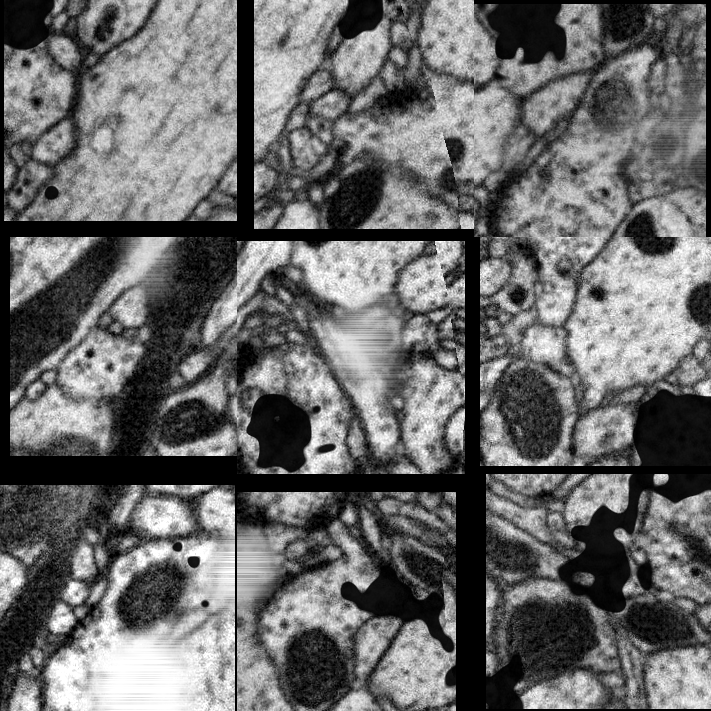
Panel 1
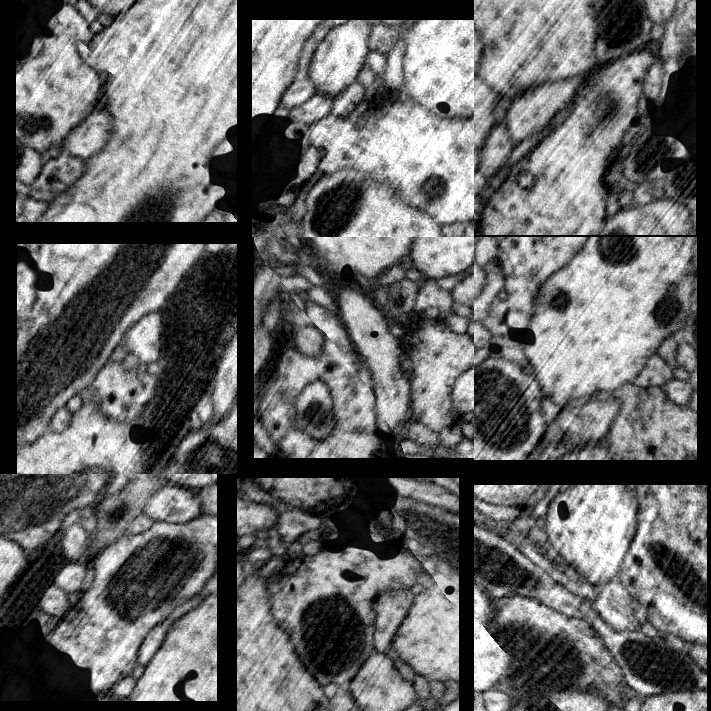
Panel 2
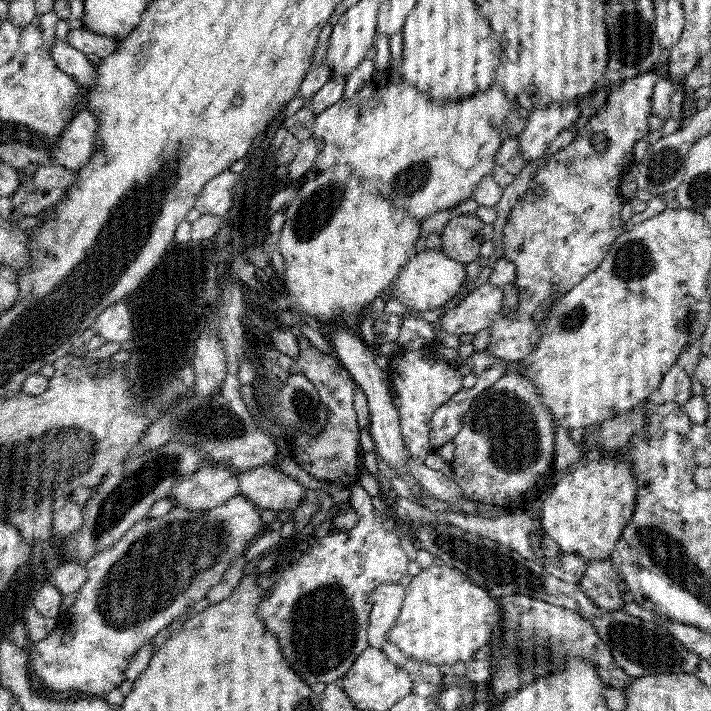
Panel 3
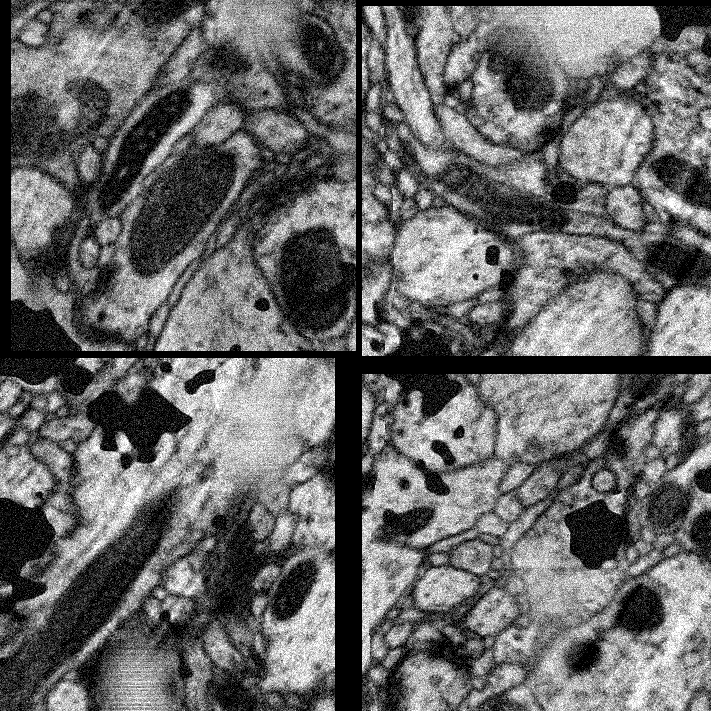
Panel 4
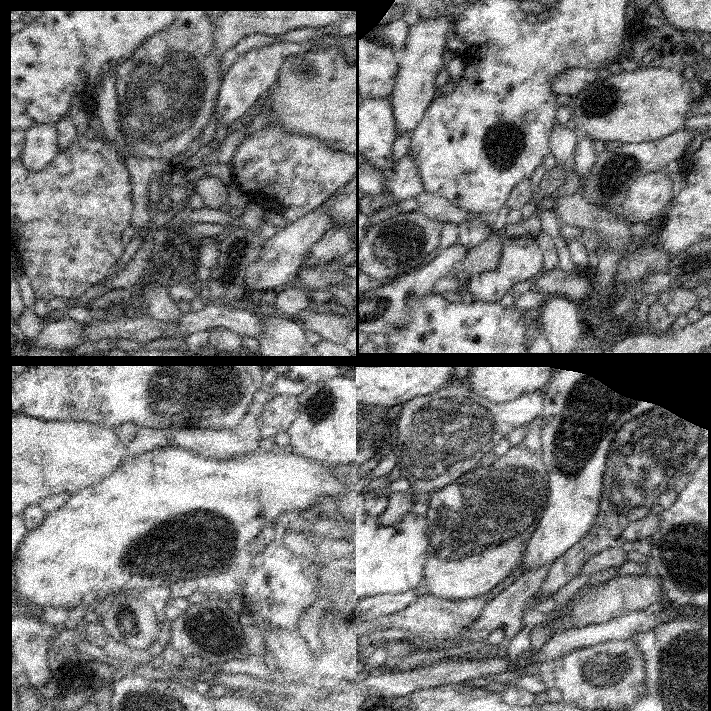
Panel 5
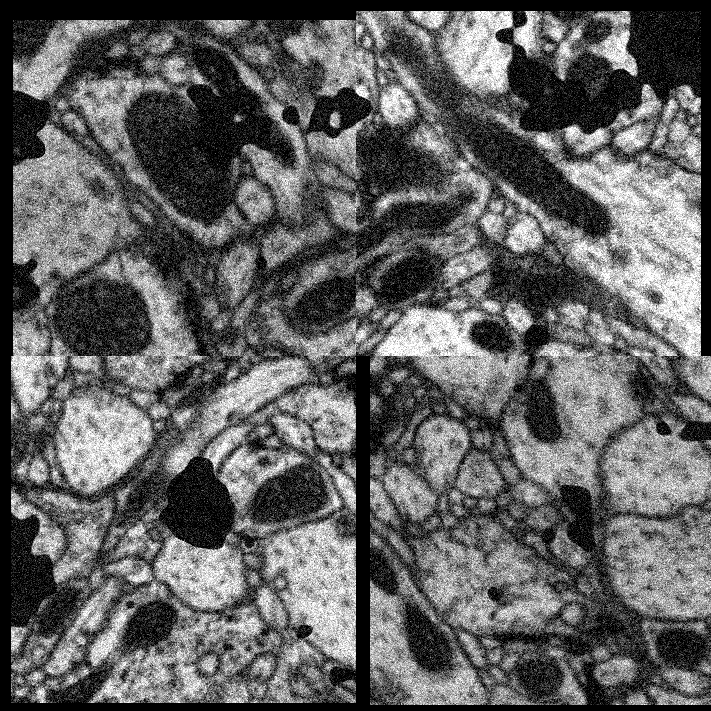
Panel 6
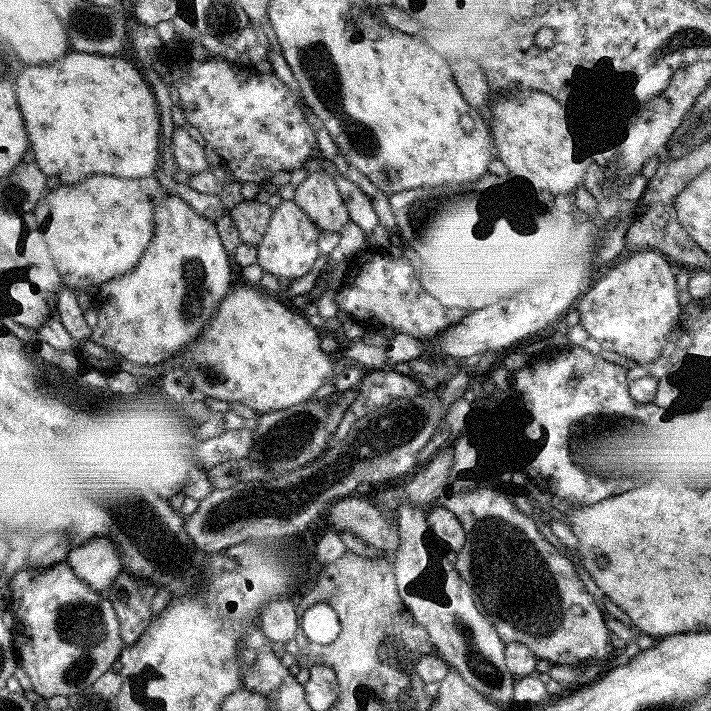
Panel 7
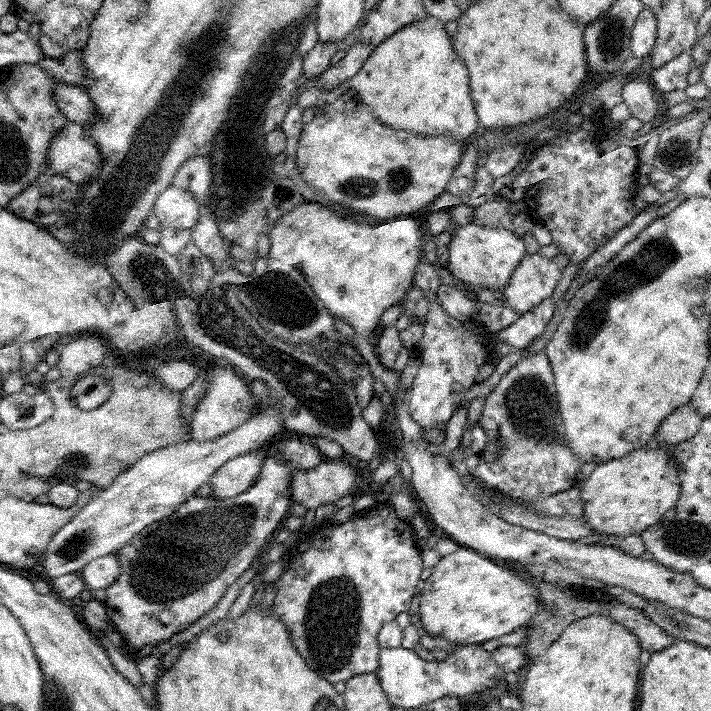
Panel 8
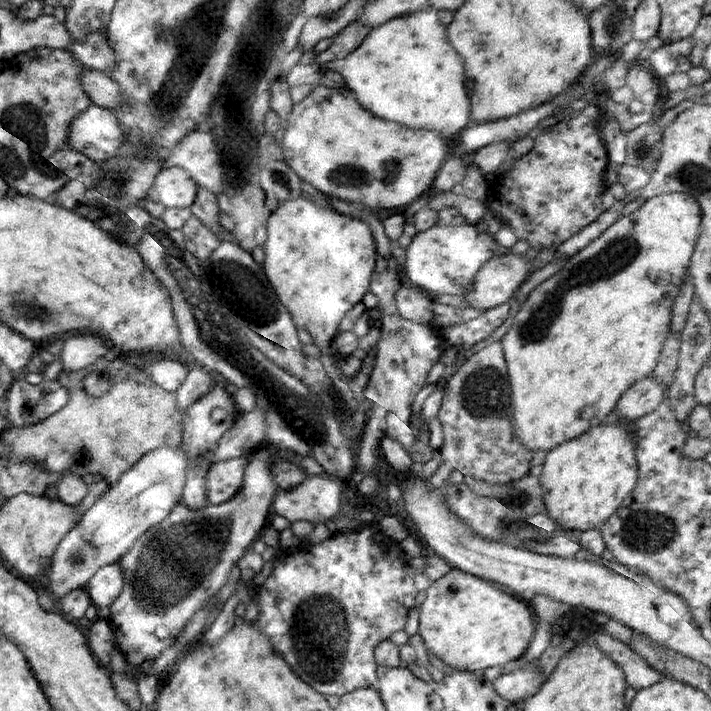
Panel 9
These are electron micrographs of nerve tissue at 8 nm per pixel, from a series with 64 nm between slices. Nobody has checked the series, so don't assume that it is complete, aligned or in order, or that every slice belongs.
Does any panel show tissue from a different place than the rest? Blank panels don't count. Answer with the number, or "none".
5

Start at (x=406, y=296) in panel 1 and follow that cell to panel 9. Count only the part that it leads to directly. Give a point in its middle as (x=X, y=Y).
(x=445, y=260)

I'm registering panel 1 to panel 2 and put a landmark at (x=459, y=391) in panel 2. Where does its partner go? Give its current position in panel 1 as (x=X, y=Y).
(x=449, y=431)

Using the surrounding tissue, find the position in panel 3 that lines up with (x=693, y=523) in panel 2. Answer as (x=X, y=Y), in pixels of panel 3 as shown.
(x=690, y=511)

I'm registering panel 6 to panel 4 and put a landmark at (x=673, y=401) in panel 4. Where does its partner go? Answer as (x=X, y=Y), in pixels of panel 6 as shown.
(x=649, y=674)

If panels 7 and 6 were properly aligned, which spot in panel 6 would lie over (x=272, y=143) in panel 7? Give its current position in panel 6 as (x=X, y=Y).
(x=466, y=558)

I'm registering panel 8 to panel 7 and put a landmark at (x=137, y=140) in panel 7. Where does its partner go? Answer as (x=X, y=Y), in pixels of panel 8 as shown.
(x=511, y=101)

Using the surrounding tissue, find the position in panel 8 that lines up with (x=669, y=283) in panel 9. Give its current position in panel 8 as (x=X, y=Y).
(x=706, y=291)

